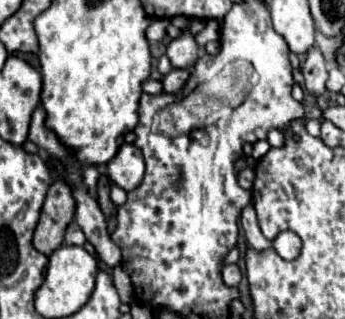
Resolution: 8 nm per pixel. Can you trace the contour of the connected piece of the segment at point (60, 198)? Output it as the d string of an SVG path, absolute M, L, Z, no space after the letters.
M55 182L45 198L41 208L41 218L33 234L33 246L41 254L51 254L63 244L63 234L67 224L73 220L75 200L67 182Z

